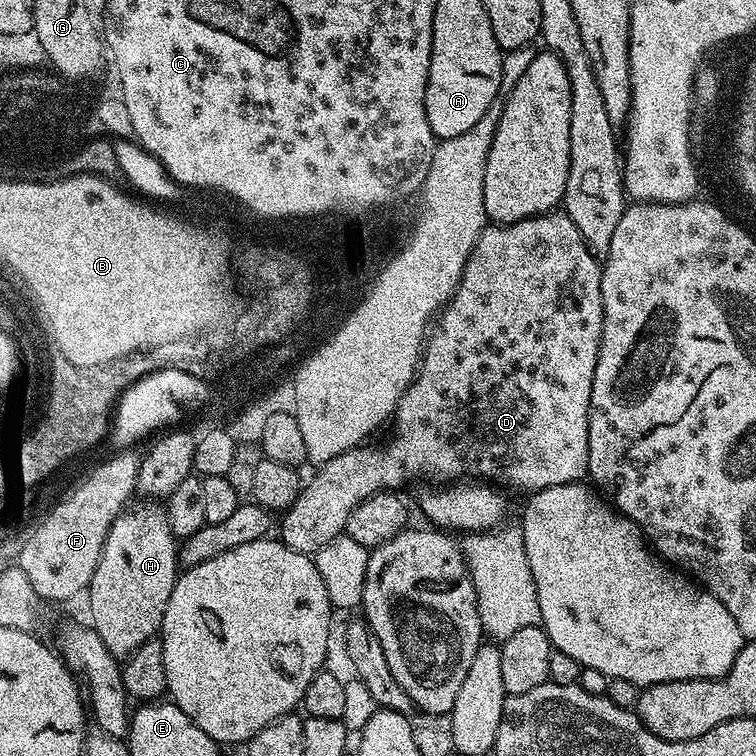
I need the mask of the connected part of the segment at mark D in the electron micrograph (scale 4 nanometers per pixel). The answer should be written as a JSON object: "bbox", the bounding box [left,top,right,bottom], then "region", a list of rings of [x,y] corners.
{"bbox":[278,210,604,554],"region":[[[553,210],[544,213],[542,216],[531,216],[530,218],[519,220],[513,224],[498,224],[495,226],[485,227],[484,231],[480,233],[479,238],[476,239],[476,244],[472,248],[472,253],[466,262],[464,273],[460,279],[460,284],[456,288],[456,293],[454,293],[451,300],[444,305],[442,311],[439,313],[438,319],[435,321],[434,327],[431,329],[430,335],[427,337],[424,351],[420,357],[420,366],[415,378],[412,380],[412,385],[405,390],[402,394],[402,398],[398,402],[398,406],[396,407],[394,413],[394,421],[396,420],[396,436],[390,437],[385,444],[374,445],[373,448],[368,448],[369,446],[357,446],[355,448],[351,448],[350,450],[346,450],[337,456],[329,455],[327,459],[325,459],[328,461],[326,461],[325,464],[322,465],[321,468],[309,478],[309,480],[307,477],[306,483],[303,487],[301,487],[300,493],[298,494],[298,498],[283,513],[282,519],[284,519],[284,521],[282,521],[281,524],[279,521],[278,524],[279,539],[283,540],[286,546],[290,546],[290,550],[298,550],[299,552],[315,554],[322,546],[326,546],[326,542],[330,542],[336,536],[341,535],[345,529],[347,529],[350,514],[363,500],[373,496],[374,494],[378,494],[382,490],[400,490],[400,487],[402,487],[403,484],[408,484],[411,480],[428,480],[424,482],[431,482],[436,486],[444,486],[449,482],[460,482],[465,478],[475,478],[477,481],[491,482],[493,485],[503,486],[505,489],[521,488],[521,490],[524,491],[524,494],[541,492],[543,488],[558,486],[559,484],[575,484],[583,481],[585,477],[588,476],[588,407],[590,406],[590,390],[592,389],[592,383],[594,382],[594,366],[598,362],[600,335],[602,334],[602,322],[604,321],[604,311],[602,310],[602,286],[600,285],[601,271],[601,261],[597,260],[596,257],[593,256],[591,250],[585,246],[584,239],[578,230],[578,226],[574,226],[574,222],[563,211]]]}

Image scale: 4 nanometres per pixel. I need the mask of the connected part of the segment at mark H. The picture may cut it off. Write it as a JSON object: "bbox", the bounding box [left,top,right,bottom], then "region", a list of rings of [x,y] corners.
{"bbox":[86,502,178,658],"region":[[[156,502],[140,503],[144,504],[133,503],[125,508],[112,524],[94,570],[94,578],[90,578],[86,589],[88,616],[92,619],[89,620],[90,626],[98,638],[102,638],[106,650],[117,658],[128,657],[138,650],[138,646],[142,646],[142,642],[153,639],[159,633],[166,614],[166,602],[170,602],[170,594],[174,594],[178,575],[178,540],[172,534],[167,511]]]}

